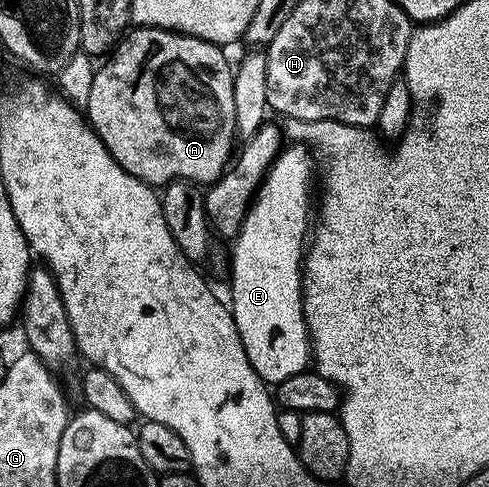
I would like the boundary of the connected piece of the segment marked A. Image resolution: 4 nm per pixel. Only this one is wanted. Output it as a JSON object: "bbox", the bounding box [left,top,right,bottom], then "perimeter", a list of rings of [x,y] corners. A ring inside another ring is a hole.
{"bbox":[86,26,238,186],"perimeter":[[[136,26],[112,49],[107,59],[95,69],[89,104],[86,109],[86,119],[98,134],[98,138],[102,138],[106,150],[110,150],[114,159],[130,174],[134,174],[134,178],[138,178],[142,183],[149,186],[163,186],[172,180],[191,180],[197,186],[207,186],[224,175],[234,156],[232,143],[237,143],[238,140],[236,119],[234,118],[234,86],[232,85],[234,68],[231,63],[228,65],[224,52],[225,49],[221,45],[211,44],[197,36],[187,36],[184,32],[172,32],[169,28]]]}

